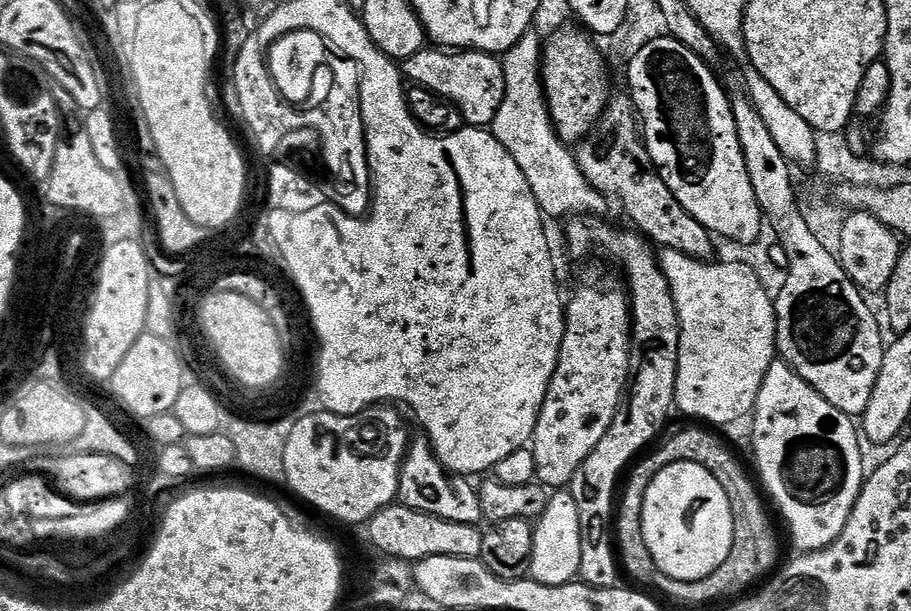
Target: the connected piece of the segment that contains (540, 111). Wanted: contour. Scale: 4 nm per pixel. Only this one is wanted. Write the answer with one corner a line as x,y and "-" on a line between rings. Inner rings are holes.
528,31
509,52
503,53
502,63
506,74
506,98
502,98
502,106
498,106
490,131
502,146
506,146
510,158
518,162
522,174
526,174
540,211
545,217
552,219
553,216
561,221
574,216
607,217
609,197
590,186
586,174
582,174
578,166
575,151
556,133
540,75
541,37
536,37
535,31

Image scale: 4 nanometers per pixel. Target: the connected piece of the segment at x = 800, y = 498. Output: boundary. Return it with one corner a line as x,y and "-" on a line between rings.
777,358
766,370
766,378
762,378
762,390
758,390
758,398
754,409
754,434
750,448
756,451
756,464
760,467
759,479
764,479
763,487
768,487
767,495
772,495
771,503
780,507
784,520
788,523
788,532
792,535
792,544
801,553
817,552
830,546
842,534
850,514
854,510
854,502
860,496
865,482
862,470
862,454
860,453
860,437
858,424
853,417
842,410
830,406
810,382
802,379
786,361

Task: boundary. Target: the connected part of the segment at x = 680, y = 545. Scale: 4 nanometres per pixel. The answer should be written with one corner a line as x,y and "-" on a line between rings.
694,462
671,463
656,474
646,490
639,518
650,558
654,558
658,570
676,584
698,582
714,574
714,570
726,562
734,542
730,498
726,498
726,490
722,490
718,478

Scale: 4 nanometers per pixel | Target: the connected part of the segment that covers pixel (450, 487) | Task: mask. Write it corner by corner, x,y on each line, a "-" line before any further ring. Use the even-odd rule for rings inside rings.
427,435
413,439
408,454
400,466
399,503
422,514
434,514
434,518
446,518
446,522
462,522
462,526
479,525
484,520
482,502
477,485
471,479
457,476
442,466

